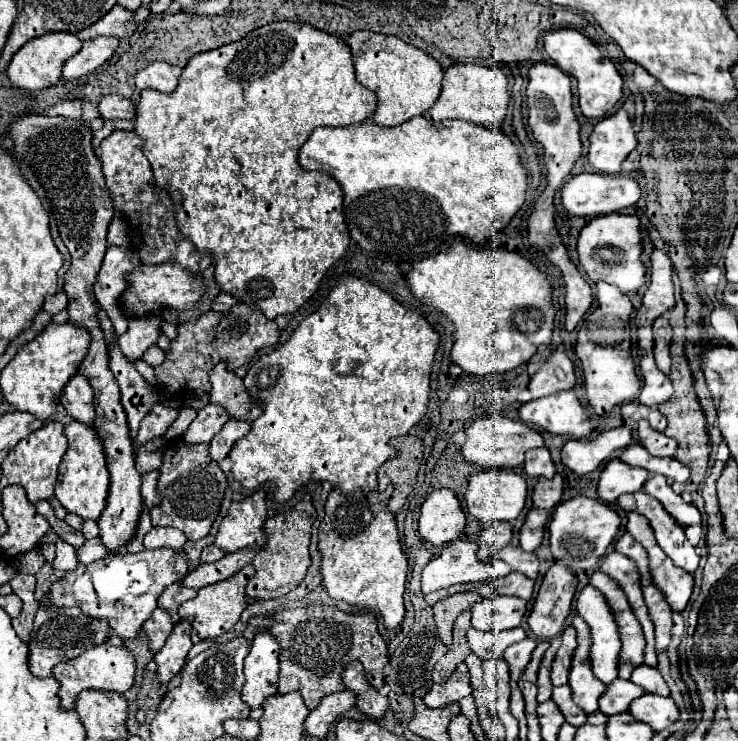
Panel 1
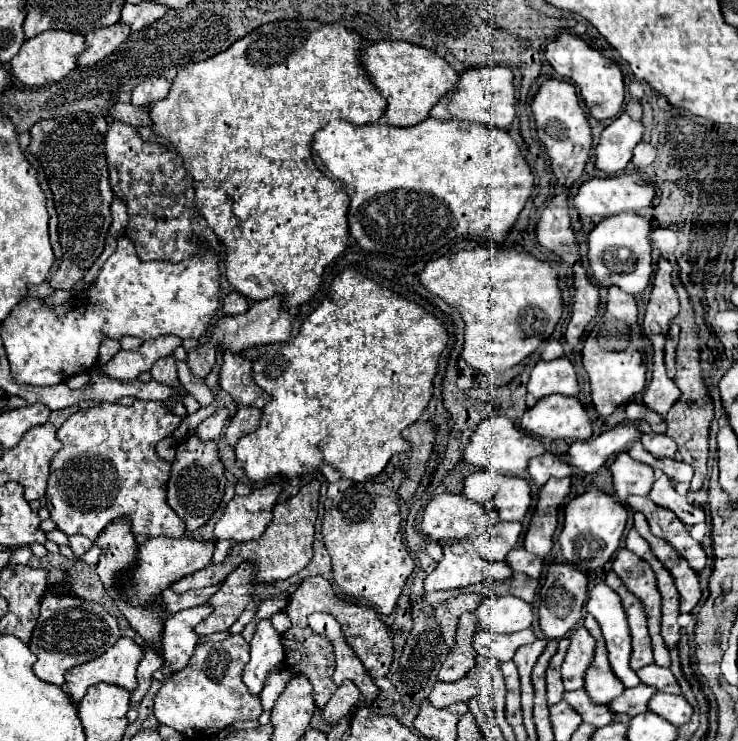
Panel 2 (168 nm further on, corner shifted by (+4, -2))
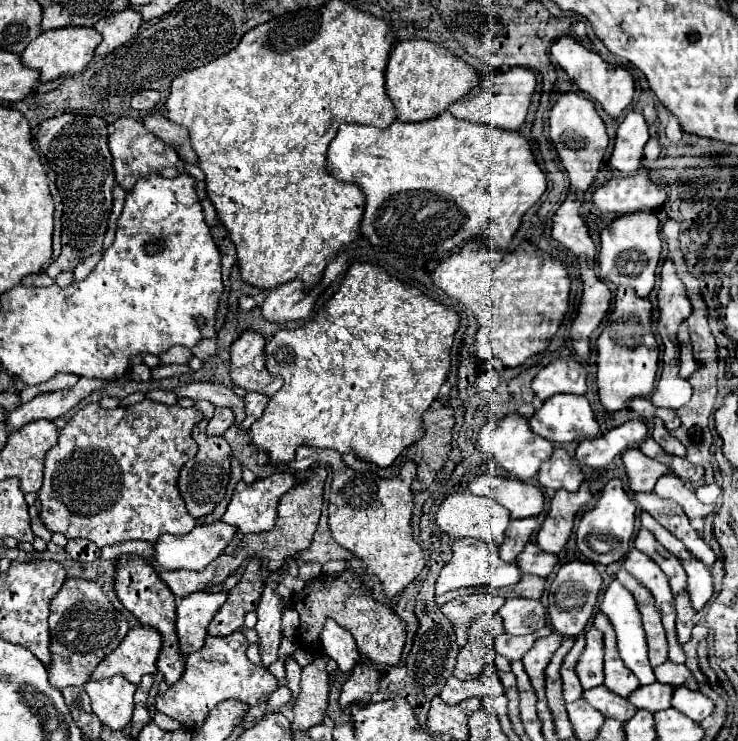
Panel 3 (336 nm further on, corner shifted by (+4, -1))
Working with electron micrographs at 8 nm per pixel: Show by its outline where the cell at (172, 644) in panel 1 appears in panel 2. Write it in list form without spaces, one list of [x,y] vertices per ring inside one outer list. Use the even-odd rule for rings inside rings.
[[[195,606],[189,610],[181,610],[167,618],[163,632],[161,632],[161,644],[163,644],[163,666],[171,672],[177,672],[185,668],[189,662],[195,646],[197,646],[197,634],[193,632],[195,624],[205,620],[211,614],[209,606]]]

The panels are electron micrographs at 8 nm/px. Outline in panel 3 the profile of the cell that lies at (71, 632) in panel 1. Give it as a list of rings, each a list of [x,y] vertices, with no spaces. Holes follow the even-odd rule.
[[[67,579],[61,591],[51,601],[51,653],[53,663],[49,667],[49,681],[55,689],[65,689],[69,685],[83,687],[95,667],[115,651],[125,639],[129,625],[123,613],[119,613],[107,599],[103,587],[97,581],[87,579]]]

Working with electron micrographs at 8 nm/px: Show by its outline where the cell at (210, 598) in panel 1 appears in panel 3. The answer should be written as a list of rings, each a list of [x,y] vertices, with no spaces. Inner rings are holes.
[[[251,559],[239,585],[229,591],[229,599],[221,607],[221,611],[213,617],[209,625],[209,635],[227,637],[233,631],[243,627],[245,615],[257,609],[257,603],[263,593],[263,577],[261,577],[261,561]]]

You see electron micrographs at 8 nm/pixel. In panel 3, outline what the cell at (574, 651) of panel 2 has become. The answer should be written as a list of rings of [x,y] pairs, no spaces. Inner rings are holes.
[[[591,627],[585,633],[587,647],[577,663],[577,677],[583,689],[593,689],[603,685],[603,633],[597,627]]]

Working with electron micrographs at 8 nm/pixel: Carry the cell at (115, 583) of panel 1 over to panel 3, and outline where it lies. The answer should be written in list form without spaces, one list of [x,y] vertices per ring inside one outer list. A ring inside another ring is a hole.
[[[215,521],[209,525],[197,525],[191,533],[187,535],[163,535],[155,543],[155,563],[161,569],[193,569],[201,571],[209,565],[211,559],[217,559],[223,549],[229,545],[229,541],[235,535],[235,527],[227,525],[223,521]]]

